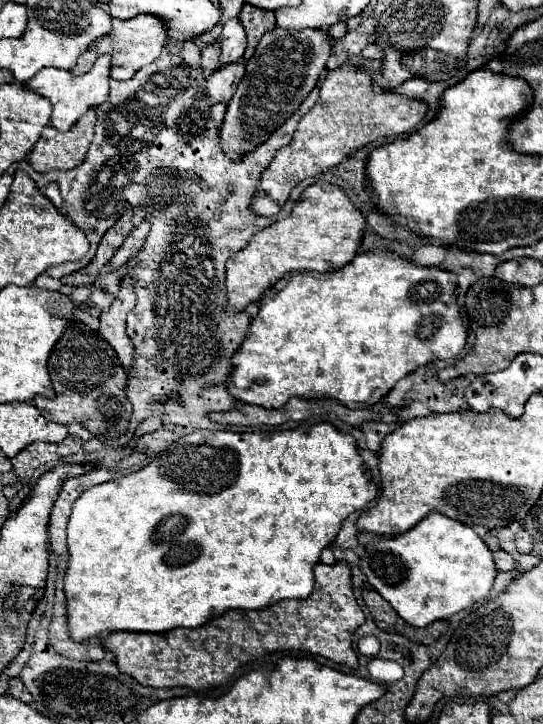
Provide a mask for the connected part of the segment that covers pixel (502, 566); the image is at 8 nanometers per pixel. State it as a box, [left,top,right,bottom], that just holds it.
[494,549,516,571]

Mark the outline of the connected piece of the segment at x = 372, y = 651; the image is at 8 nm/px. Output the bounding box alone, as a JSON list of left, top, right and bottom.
[357,637,380,656]

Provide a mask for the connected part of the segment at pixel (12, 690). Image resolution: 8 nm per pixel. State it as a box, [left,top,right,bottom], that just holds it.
[8,677,32,703]

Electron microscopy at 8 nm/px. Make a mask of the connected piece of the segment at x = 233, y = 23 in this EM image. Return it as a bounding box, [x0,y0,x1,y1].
[220,19,246,65]

